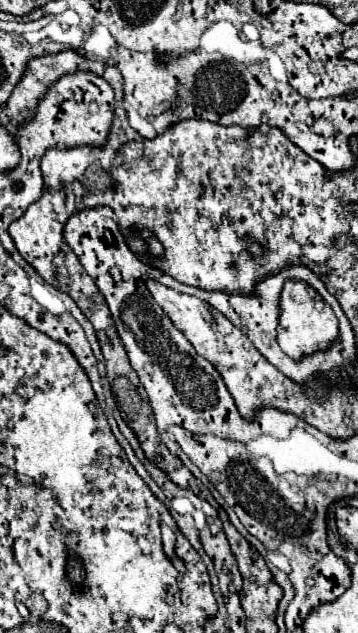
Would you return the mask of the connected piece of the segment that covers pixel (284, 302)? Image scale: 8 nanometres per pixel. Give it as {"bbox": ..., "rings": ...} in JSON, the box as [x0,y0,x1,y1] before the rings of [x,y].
{"bbox":[278,279,338,359],"rings":[[[286,279],[280,299],[278,299],[278,345],[292,359],[300,359],[316,349],[326,349],[330,341],[338,335],[338,319],[328,303],[320,297],[316,289],[300,279]]]}

